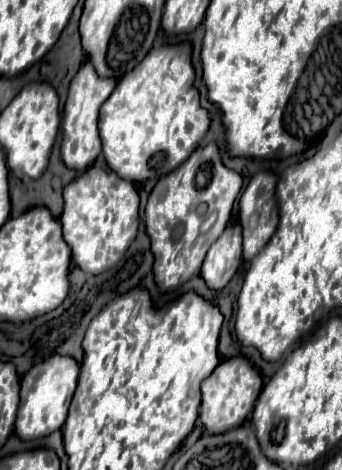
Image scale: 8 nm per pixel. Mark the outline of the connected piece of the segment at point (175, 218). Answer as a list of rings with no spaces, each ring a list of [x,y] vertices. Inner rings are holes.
[[[209,143],[207,147],[195,149],[181,167],[159,179],[159,183],[153,187],[145,207],[145,227],[155,257],[153,277],[163,293],[177,289],[179,285],[201,273],[203,257],[209,249],[203,245],[213,245],[229,225],[233,203],[239,195],[241,185],[241,175],[225,167],[221,163],[217,145]],[[201,167],[207,167],[211,171],[211,179],[203,189],[197,189],[195,179]]]

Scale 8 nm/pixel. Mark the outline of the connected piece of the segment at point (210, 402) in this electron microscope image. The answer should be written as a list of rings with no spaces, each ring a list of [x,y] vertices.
[[[233,357],[229,361],[223,361],[217,365],[217,369],[203,381],[201,393],[201,423],[207,435],[221,435],[227,433],[239,425],[245,423],[245,419],[251,415],[255,401],[263,389],[263,379],[259,371],[245,359],[245,357]]]

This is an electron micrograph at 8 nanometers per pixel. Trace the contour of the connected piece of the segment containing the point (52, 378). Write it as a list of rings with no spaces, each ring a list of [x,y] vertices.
[[[53,355],[51,359],[37,363],[23,377],[21,405],[19,405],[17,423],[15,423],[15,433],[21,441],[47,437],[65,425],[73,393],[77,389],[77,377],[79,377],[79,363],[71,357],[61,357],[61,355]]]

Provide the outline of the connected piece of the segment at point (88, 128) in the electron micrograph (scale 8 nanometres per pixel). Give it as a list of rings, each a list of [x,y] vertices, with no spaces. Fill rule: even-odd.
[[[85,63],[79,69],[79,73],[75,75],[75,79],[73,79],[73,83],[69,87],[67,103],[65,103],[63,141],[61,141],[61,159],[69,169],[75,169],[75,171],[83,173],[99,157],[99,153],[101,153],[101,139],[99,139],[99,127],[97,127],[99,109],[109,99],[115,85],[117,85],[117,81],[99,77],[91,63]]]

